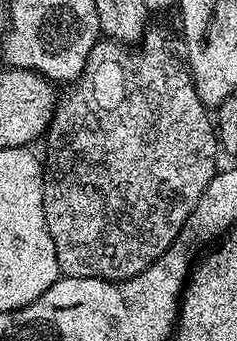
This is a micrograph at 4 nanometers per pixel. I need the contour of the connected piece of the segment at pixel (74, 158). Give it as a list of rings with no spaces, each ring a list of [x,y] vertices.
[[[147,30],[142,42],[136,49],[125,43],[116,43],[113,39],[103,38],[97,42],[88,55],[86,67],[82,74],[72,83],[66,100],[57,104],[54,120],[50,130],[46,132],[45,142],[50,142],[50,152],[44,155],[42,172],[42,196],[44,197],[44,221],[48,225],[48,233],[56,245],[56,261],[58,270],[63,276],[72,279],[109,279],[125,281],[140,274],[148,265],[152,265],[176,241],[182,227],[188,221],[192,209],[196,209],[196,201],[200,201],[200,193],[208,189],[208,181],[216,174],[214,158],[220,155],[220,144],[211,112],[198,96],[194,88],[194,77],[187,64],[170,52],[170,43],[162,31]]]

